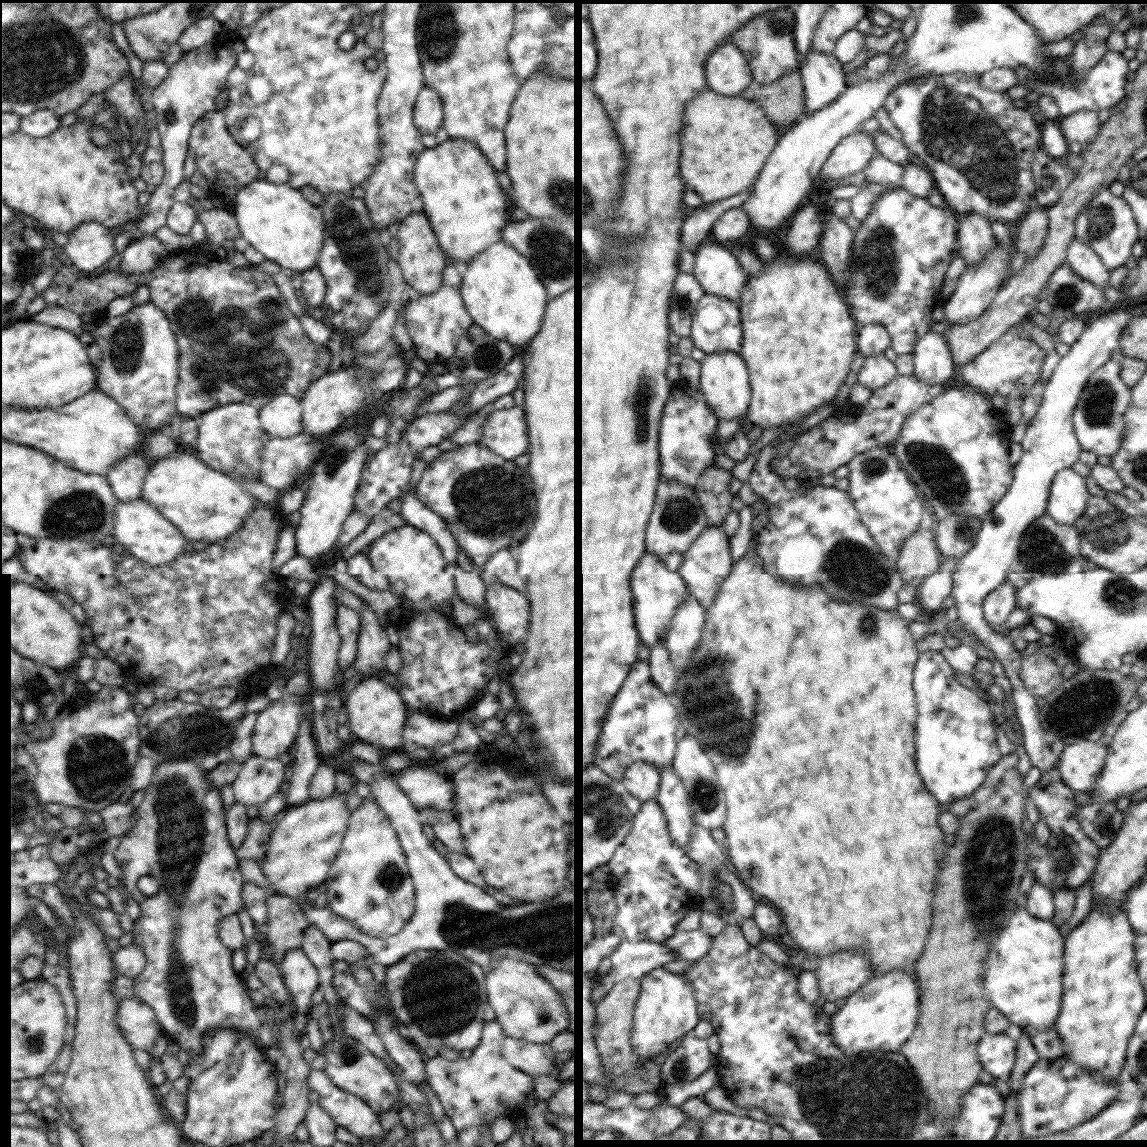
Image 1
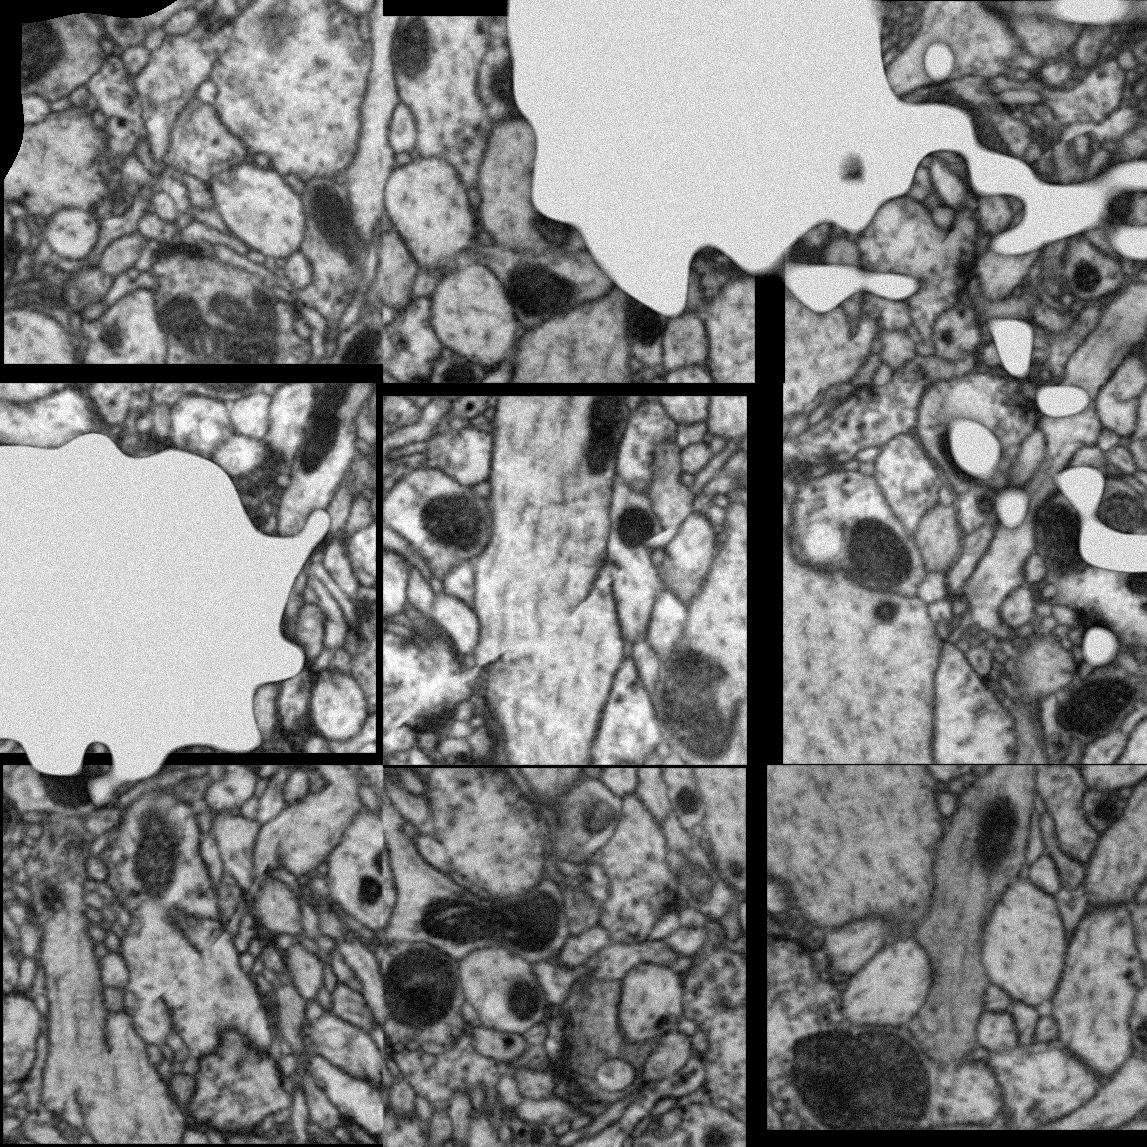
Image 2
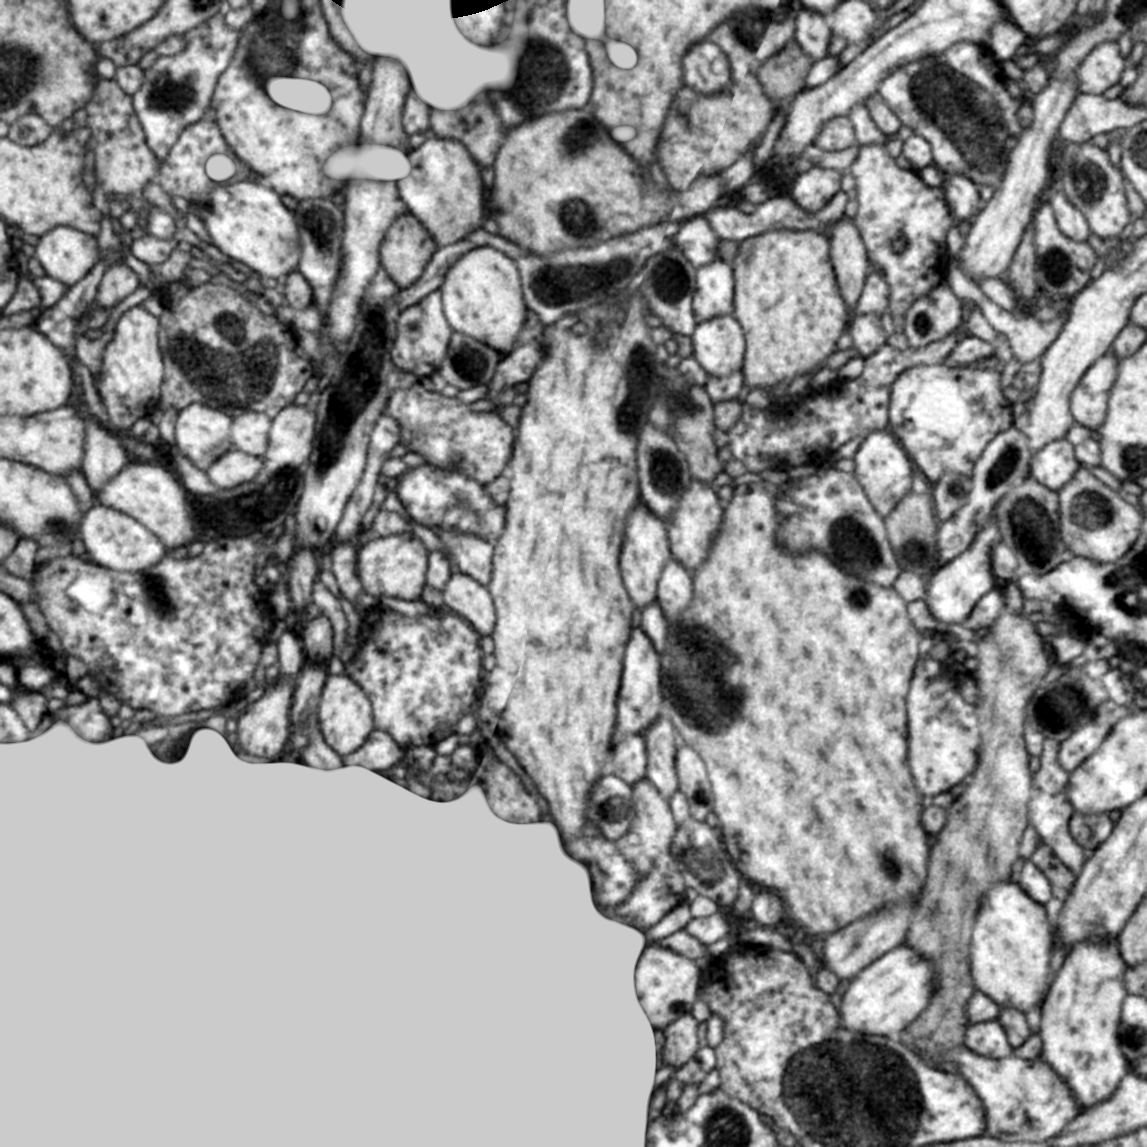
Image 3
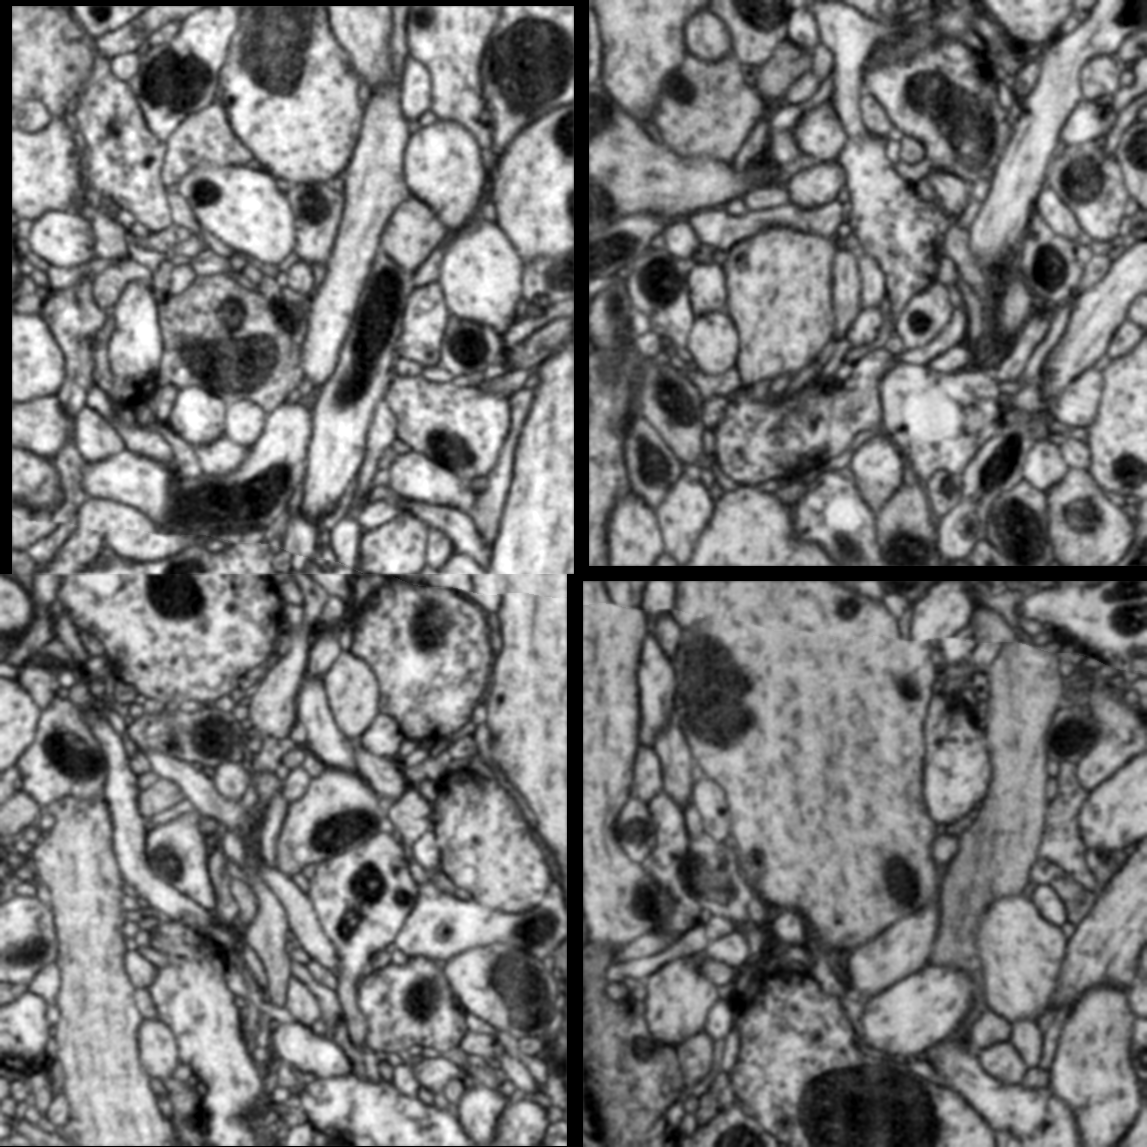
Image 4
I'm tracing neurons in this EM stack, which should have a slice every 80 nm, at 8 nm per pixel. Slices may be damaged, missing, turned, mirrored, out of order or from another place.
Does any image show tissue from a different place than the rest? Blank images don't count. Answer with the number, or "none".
none

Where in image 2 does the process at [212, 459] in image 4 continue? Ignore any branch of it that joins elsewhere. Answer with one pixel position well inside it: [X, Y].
[239, 457]

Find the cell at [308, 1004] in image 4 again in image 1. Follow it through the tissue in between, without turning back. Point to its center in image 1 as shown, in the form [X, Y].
[300, 977]

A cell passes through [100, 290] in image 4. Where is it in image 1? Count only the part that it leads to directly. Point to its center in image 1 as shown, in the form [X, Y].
[147, 253]

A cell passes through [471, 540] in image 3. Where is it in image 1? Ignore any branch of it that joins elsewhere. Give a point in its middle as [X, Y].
[501, 572]

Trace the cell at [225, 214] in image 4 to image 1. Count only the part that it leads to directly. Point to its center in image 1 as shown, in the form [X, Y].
[274, 219]

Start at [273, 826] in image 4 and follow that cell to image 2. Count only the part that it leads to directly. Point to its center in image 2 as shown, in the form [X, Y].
[272, 802]

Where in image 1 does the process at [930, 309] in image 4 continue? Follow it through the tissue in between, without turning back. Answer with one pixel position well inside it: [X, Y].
[933, 363]

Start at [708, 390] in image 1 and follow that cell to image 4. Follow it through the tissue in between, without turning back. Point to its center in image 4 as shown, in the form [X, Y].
[715, 345]

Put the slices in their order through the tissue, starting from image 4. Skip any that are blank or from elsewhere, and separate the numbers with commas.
4, 3, 2, 1

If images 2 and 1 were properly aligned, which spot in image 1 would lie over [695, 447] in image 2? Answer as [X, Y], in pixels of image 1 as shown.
[733, 427]

